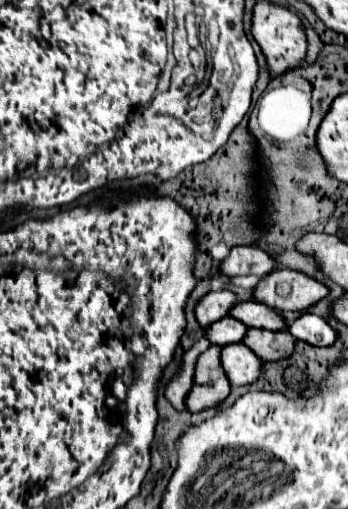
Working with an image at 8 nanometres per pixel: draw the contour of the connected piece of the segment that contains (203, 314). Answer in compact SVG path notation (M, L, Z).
M231 290L223 292L209 292L195 308L195 316L201 324L201 328L209 328L213 322L221 320L229 314L233 306L239 304L239 298Z

